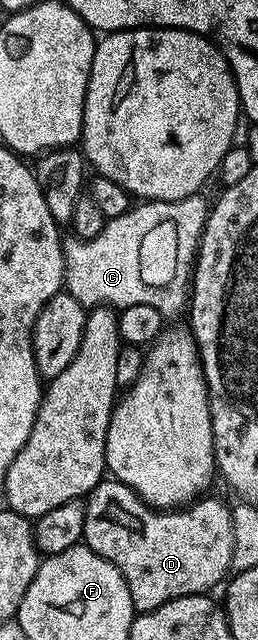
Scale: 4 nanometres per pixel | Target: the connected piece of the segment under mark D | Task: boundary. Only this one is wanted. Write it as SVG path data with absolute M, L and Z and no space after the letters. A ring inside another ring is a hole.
M103 479L88 494L85 501L84 544L121 572L137 613L146 613L180 597L208 594L213 591L209 589L226 580L225 572L230 572L233 563L233 515L230 506L225 506L219 498L204 497L197 499L202 501L194 500L180 511L158 511L146 505L131 487L116 479Z

